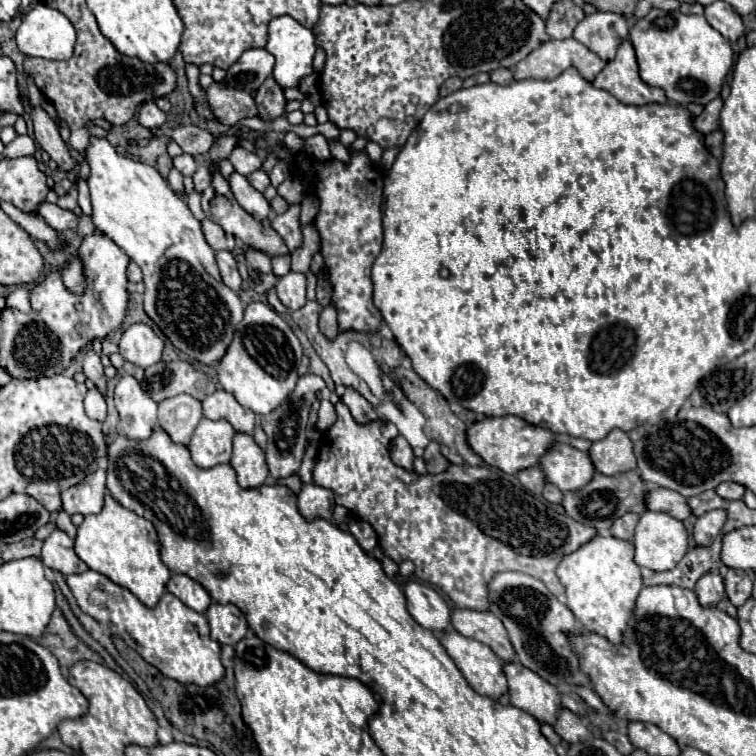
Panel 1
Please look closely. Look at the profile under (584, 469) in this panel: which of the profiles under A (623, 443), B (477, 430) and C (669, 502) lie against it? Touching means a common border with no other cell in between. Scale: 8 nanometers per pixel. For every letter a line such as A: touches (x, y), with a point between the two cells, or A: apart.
A: touches (592, 461)
B: touches (547, 451)
C: apart

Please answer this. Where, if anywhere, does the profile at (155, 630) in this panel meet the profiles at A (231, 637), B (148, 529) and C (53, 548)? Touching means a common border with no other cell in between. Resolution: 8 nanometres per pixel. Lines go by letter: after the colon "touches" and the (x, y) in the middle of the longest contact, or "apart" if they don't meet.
A: touches (209, 632)
B: touches (127, 589)
C: touches (77, 573)

